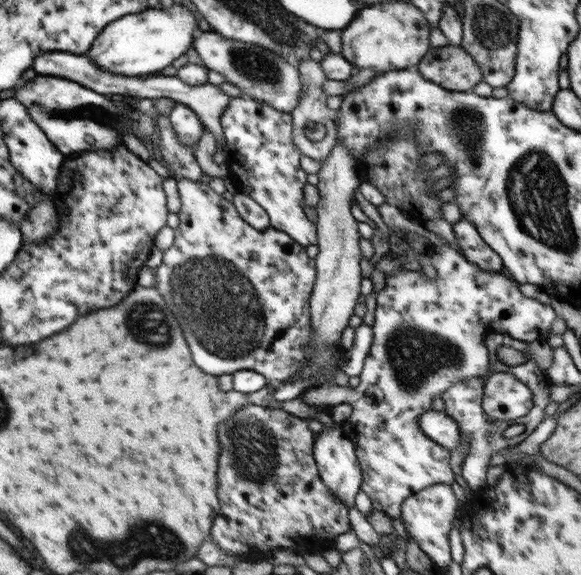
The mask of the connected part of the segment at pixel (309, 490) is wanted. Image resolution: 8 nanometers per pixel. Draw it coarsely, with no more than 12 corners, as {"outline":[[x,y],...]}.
{"outline":[[307,419],[218,426],[226,553],[300,553],[350,530]]}

